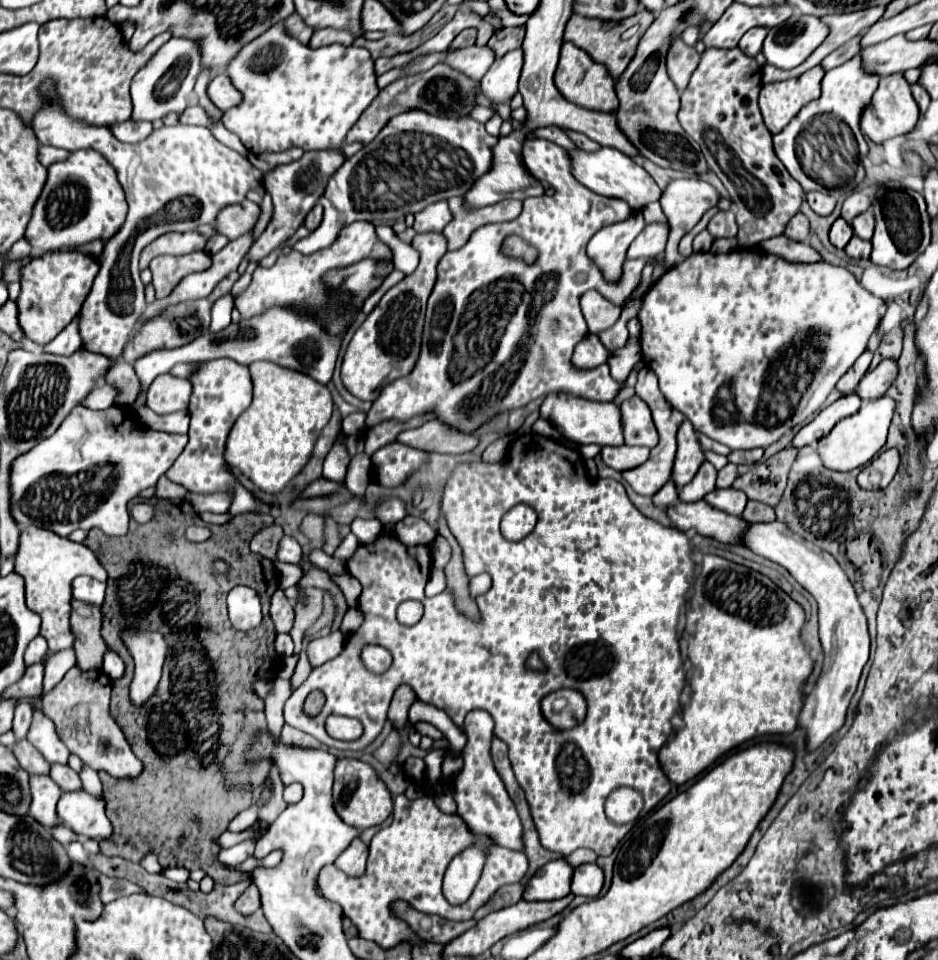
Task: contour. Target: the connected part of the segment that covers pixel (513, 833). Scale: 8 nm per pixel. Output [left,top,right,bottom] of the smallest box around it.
[452,710,524,850]

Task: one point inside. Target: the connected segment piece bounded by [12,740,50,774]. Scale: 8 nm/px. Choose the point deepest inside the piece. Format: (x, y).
(30, 760)

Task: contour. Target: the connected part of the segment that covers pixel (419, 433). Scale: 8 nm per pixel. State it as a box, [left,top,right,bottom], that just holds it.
[398,420,478,452]

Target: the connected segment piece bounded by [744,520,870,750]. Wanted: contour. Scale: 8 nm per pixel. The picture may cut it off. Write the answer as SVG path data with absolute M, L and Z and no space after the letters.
M770 522L770 524L750 524L748 534L744 536L744 544L784 566L794 580L814 596L818 602L818 616L820 616L820 642L824 650L824 666L816 680L814 690L806 696L804 708L800 712L800 724L808 732L808 750L818 748L828 736L840 730L846 718L846 708L856 692L860 672L864 664L868 662L868 650L870 650L870 638L866 628L866 616L862 612L862 606L858 604L856 592L838 566L838 562L818 546L806 542L792 530L788 530L782 522Z

